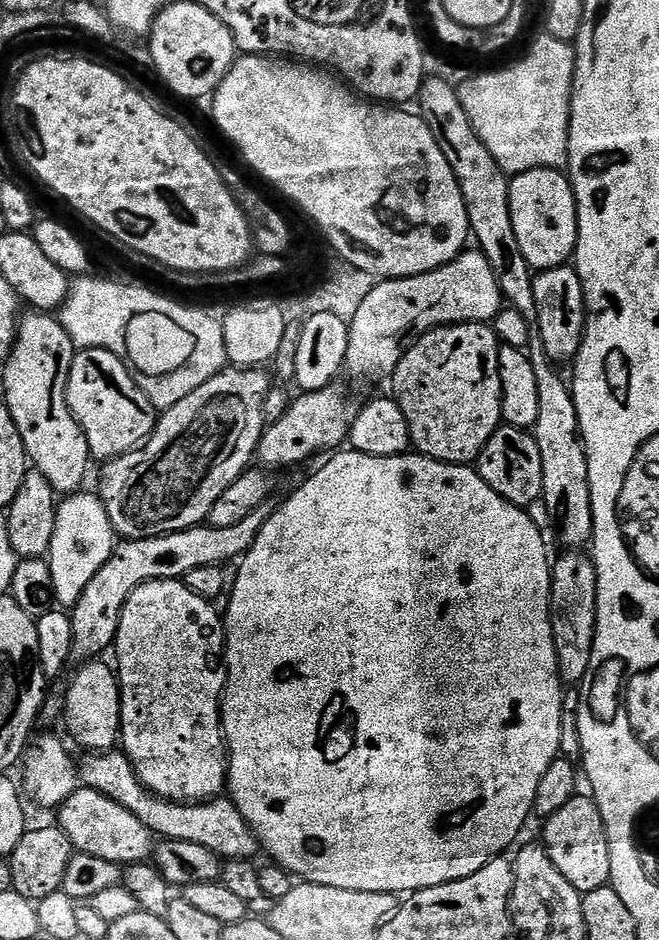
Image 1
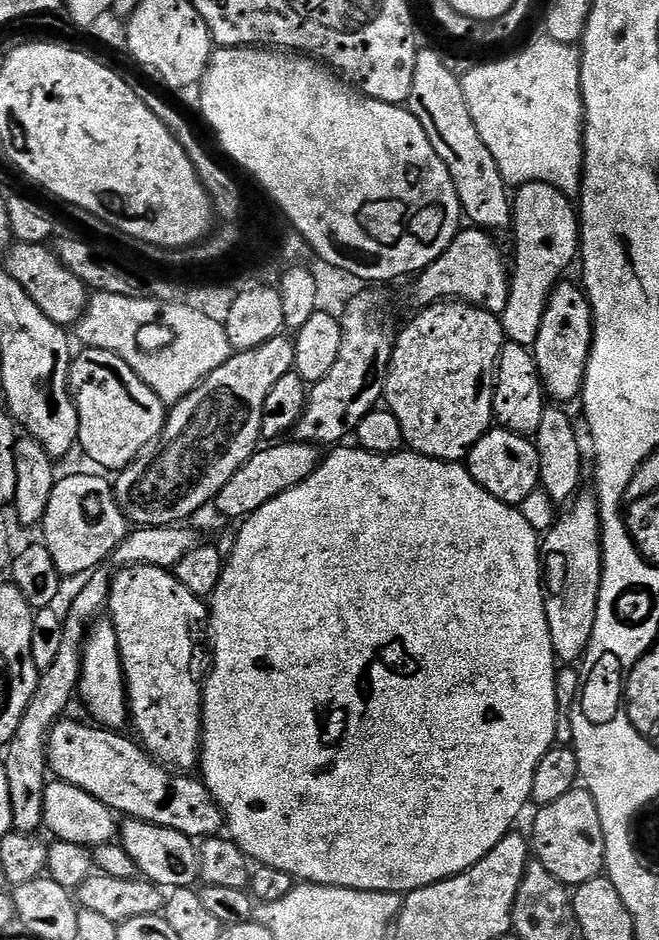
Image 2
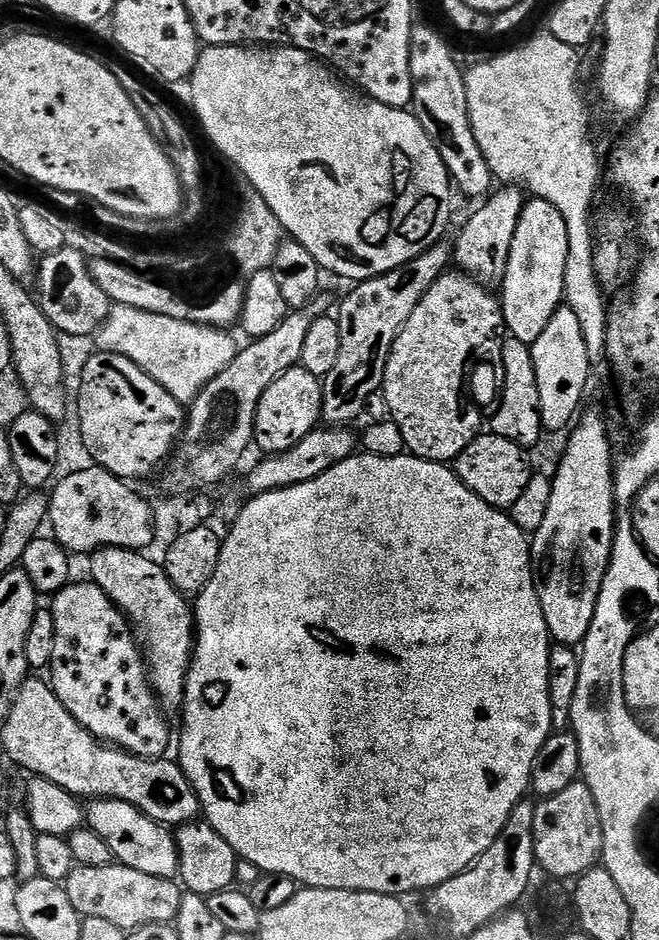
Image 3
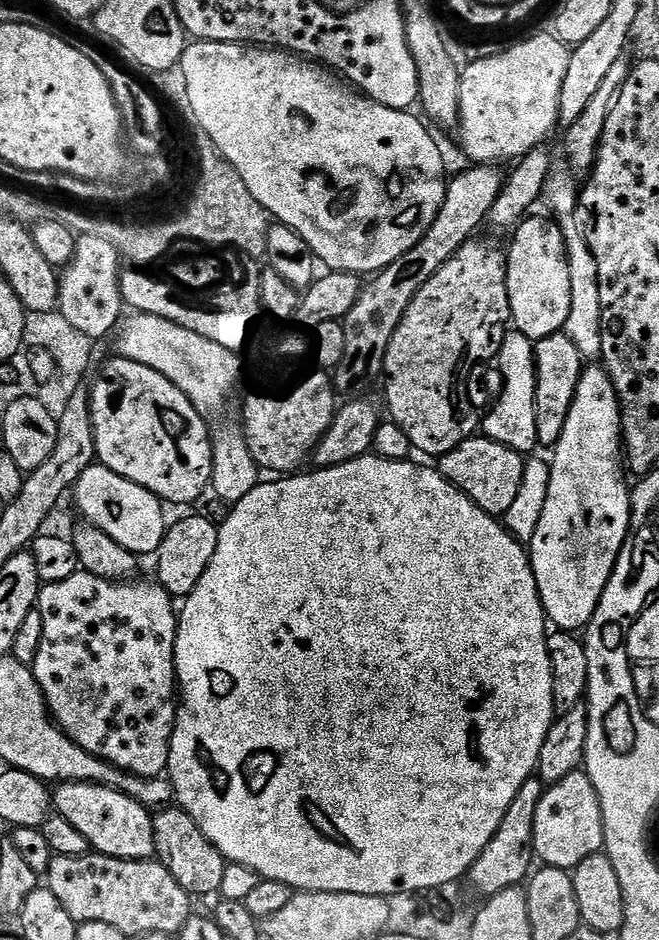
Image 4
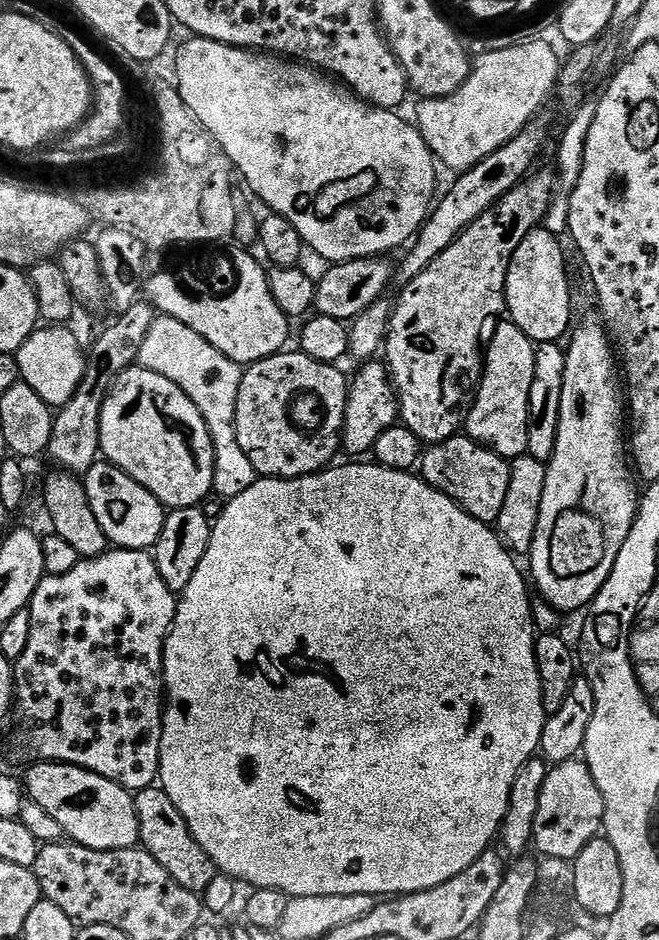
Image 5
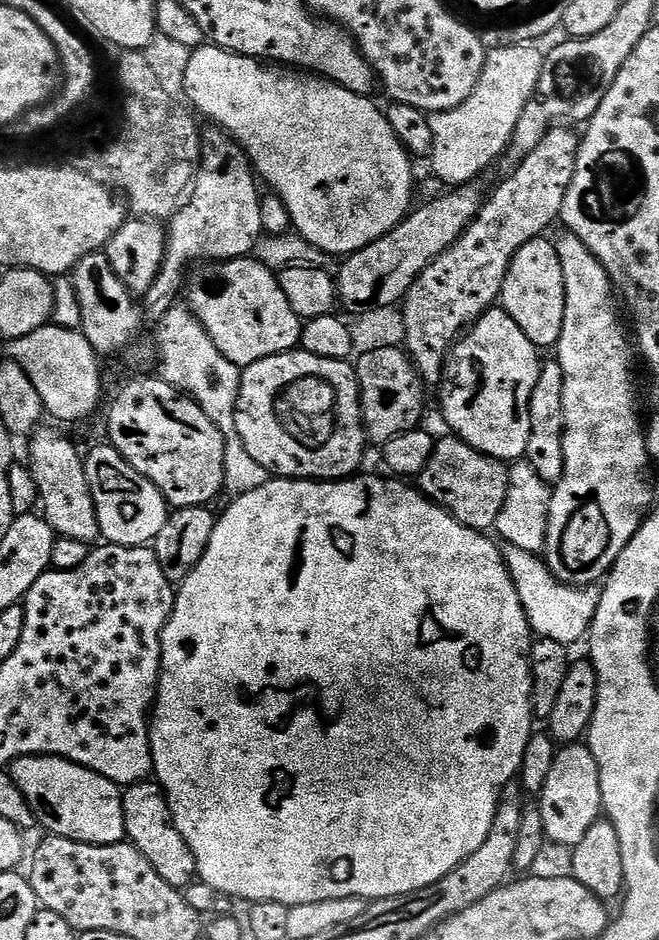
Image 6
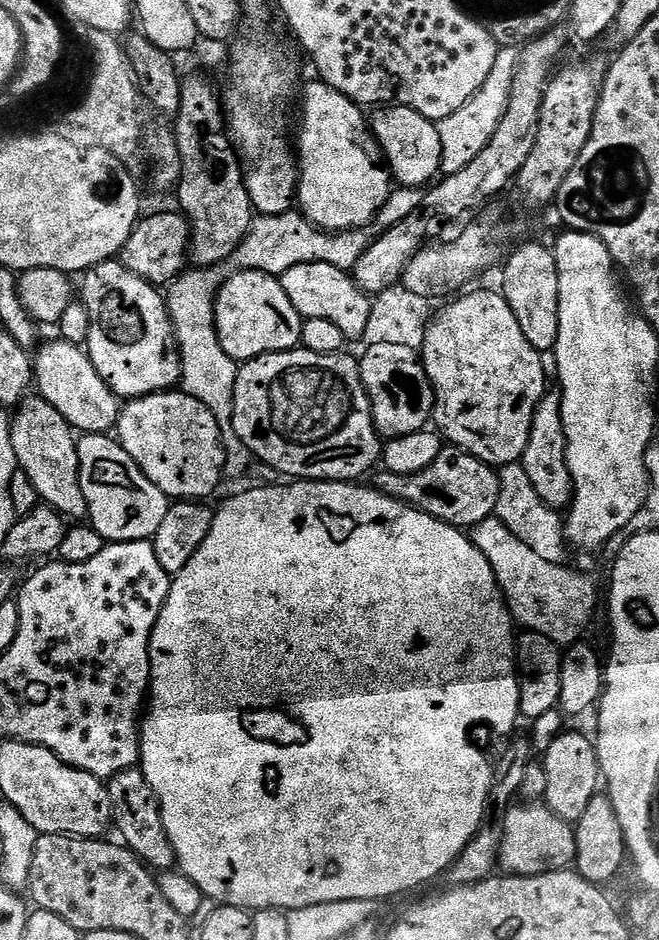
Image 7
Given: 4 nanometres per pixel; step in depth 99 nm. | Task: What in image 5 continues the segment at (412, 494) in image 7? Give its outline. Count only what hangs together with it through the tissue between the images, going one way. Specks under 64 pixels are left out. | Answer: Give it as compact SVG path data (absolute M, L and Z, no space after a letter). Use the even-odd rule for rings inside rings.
M457 434L446 438L441 444L433 444L421 455L418 465L419 475L434 490L446 494L462 510L466 510L478 522L495 525L498 514L506 502L510 487L510 463L485 444L479 444L467 434Z

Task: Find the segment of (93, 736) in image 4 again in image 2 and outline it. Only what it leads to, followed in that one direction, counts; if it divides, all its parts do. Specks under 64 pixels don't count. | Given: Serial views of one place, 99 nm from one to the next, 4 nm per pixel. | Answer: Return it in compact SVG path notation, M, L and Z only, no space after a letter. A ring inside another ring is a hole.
M101 618L96 621L95 624L92 625L91 628L88 629L88 638L84 641L84 661L82 662L82 666L80 667L80 687L78 689L78 696L84 699L85 704L88 706L88 712L93 716L95 723L99 725L99 727L105 730L120 730L123 729L123 724L127 725L130 720L130 713L128 710L128 685L124 683L124 667L122 666L122 662L120 661L120 647L118 646L118 638L116 637L116 628L112 625L111 619Z

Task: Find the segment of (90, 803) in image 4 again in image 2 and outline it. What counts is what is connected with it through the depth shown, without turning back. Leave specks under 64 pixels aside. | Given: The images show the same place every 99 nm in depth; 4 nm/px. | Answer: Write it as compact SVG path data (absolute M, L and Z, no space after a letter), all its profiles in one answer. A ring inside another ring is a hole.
M125 819L123 823L119 825L118 828L118 844L124 848L126 854L134 860L135 866L139 875L145 880L149 880L152 884L156 884L160 887L161 890L175 890L177 888L191 888L197 883L199 874L200 874L200 857L198 855L197 845L194 843L193 837L182 834L178 830L170 830L169 828L163 828L162 826L154 826L150 822L142 822L141 820L129 820Z

